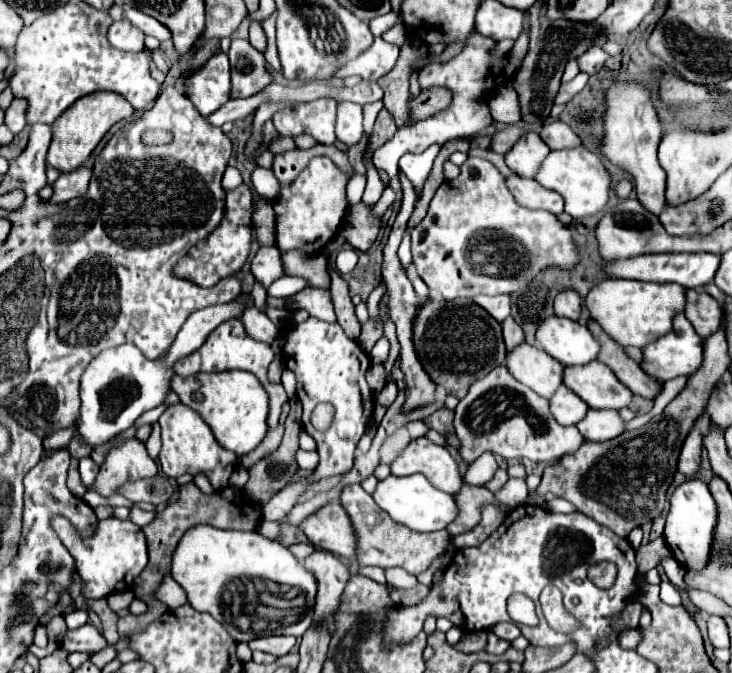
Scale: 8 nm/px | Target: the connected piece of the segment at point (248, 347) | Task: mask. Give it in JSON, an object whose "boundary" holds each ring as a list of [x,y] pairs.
{"boundary":[[[226,321],[222,323],[218,329],[214,329],[210,333],[210,337],[206,339],[206,343],[186,355],[186,357],[180,357],[180,361],[174,365],[174,371],[182,377],[188,377],[188,375],[196,375],[196,373],[214,373],[214,371],[226,371],[226,369],[244,369],[244,371],[250,371],[258,377],[258,381],[262,383],[262,387],[266,389],[266,393],[270,395],[270,413],[268,413],[268,425],[270,425],[270,431],[278,427],[278,417],[280,417],[280,409],[282,409],[282,403],[286,401],[286,391],[282,385],[274,385],[268,381],[266,377],[266,369],[270,365],[270,361],[274,359],[274,351],[270,345],[266,343],[260,343],[260,341],[254,341],[252,337],[246,335],[244,331],[244,325],[242,321]]]}

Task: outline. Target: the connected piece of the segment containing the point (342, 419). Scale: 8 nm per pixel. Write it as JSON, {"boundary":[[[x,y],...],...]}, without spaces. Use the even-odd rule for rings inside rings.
{"boundary":[[[308,317],[308,321],[300,325],[292,323],[288,331],[288,343],[284,347],[284,361],[286,361],[286,367],[292,369],[296,375],[298,399],[304,405],[302,425],[306,433],[316,441],[320,463],[308,477],[300,481],[292,481],[292,485],[286,485],[270,499],[270,503],[262,509],[262,517],[266,521],[278,521],[284,515],[288,515],[288,511],[298,503],[298,499],[304,495],[308,485],[324,477],[342,475],[352,467],[354,449],[366,431],[366,423],[372,415],[372,405],[374,405],[374,393],[370,391],[364,379],[364,373],[370,367],[370,357],[362,353],[356,341],[346,337],[346,333],[342,331],[338,323],[334,325],[324,323],[316,317]],[[326,401],[334,405],[336,415],[328,431],[316,431],[310,423],[310,413],[318,403],[326,403]]]}

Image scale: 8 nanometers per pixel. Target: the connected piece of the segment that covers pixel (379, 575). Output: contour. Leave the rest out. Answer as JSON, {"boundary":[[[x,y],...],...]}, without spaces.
{"boundary":[[[360,567],[360,571],[358,571],[360,575],[364,575],[364,577],[368,577],[368,579],[372,579],[372,581],[376,581],[376,583],[386,583],[386,577],[384,577],[384,569],[380,569],[380,567]]]}

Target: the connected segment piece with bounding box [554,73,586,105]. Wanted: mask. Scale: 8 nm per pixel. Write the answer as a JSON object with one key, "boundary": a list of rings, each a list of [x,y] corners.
{"boundary":[[[578,73],[572,81],[560,85],[560,93],[558,93],[558,97],[554,99],[554,103],[556,103],[556,105],[568,103],[576,93],[580,93],[580,91],[584,89],[584,85],[586,85],[586,73]]]}

